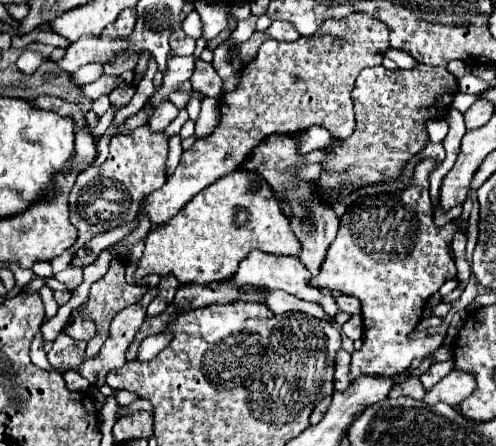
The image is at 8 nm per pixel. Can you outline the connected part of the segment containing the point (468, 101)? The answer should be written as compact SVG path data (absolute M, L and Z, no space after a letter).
M458 92L454 94L451 107L457 109L462 114L464 114L472 105L472 103L476 101L476 99L478 99L479 97L480 97L480 93L479 94L463 94Z

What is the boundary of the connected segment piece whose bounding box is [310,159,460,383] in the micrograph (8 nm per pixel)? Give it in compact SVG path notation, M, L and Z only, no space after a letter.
M424 159L416 167L410 189L398 195L368 197L364 207L348 211L340 219L338 237L330 245L320 273L310 281L312 287L354 295L362 303L366 341L360 351L352 353L352 383L362 375L392 377L404 373L414 359L438 349L447 335L447 332L438 333L433 340L410 338L422 319L430 295L438 293L444 281L456 277L448 243L460 229L456 229L454 223L448 223L444 229L434 227L428 193L428 175L434 169L436 163Z

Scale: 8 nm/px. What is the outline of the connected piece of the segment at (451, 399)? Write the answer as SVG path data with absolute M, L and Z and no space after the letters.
M454 369L444 379L440 379L432 389L428 389L422 401L430 405L444 401L456 407L460 401L464 401L470 395L470 391L474 391L474 387L476 387L476 379L470 373Z

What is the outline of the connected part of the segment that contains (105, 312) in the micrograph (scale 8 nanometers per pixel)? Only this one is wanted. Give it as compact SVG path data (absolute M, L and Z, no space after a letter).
M112 261L108 273L92 285L88 303L80 309L74 309L74 313L90 315L90 319L94 319L98 325L96 337L92 341L88 341L86 357L94 357L100 351L102 343L108 337L110 321L114 319L114 315L118 311L122 311L126 305L140 301L142 295L146 293L144 285L126 283L124 273L126 273L126 263L124 261Z

